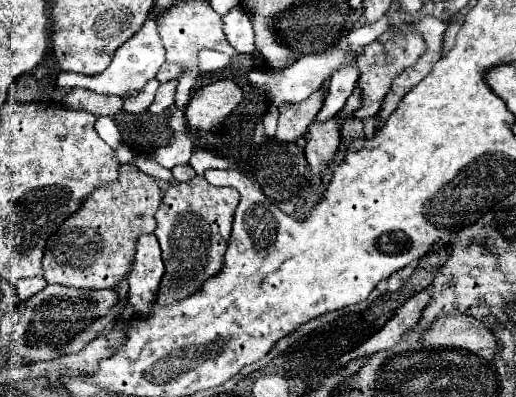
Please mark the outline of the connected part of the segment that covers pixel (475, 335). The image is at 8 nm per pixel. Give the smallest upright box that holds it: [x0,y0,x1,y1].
[422,314,500,362]

